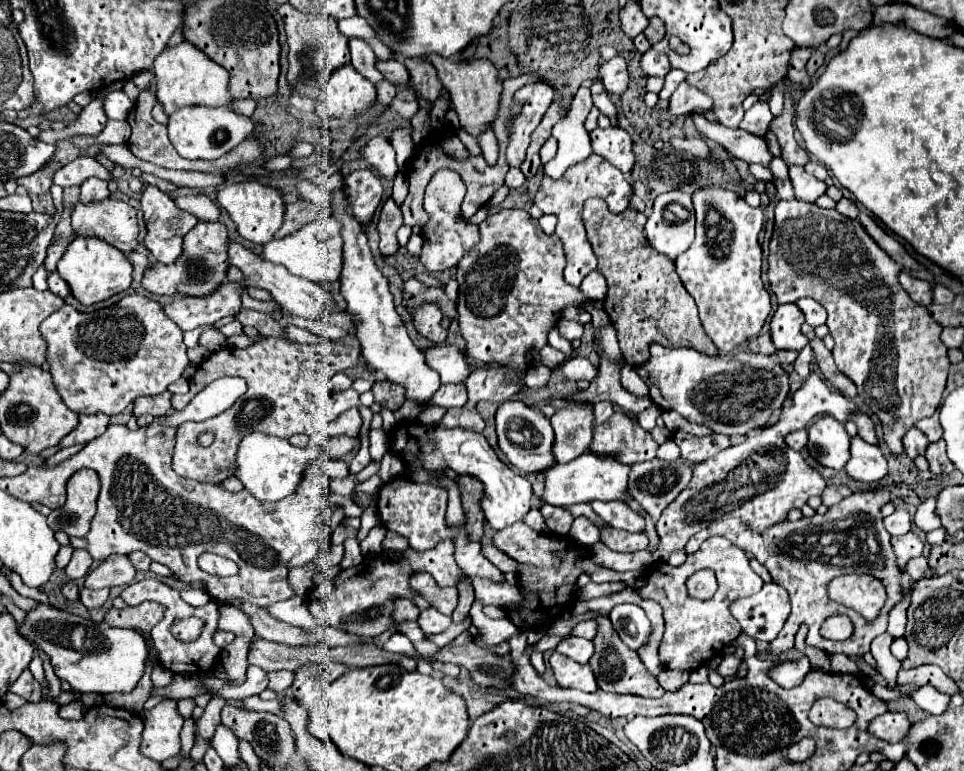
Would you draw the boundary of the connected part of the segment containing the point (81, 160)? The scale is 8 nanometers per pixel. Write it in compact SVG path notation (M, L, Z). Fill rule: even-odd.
M78 156L74 162L66 164L64 168L60 168L54 174L54 184L66 188L66 186L80 186L84 180L88 178L100 178L100 180L108 180L108 182L116 182L116 178L94 158L88 156Z

